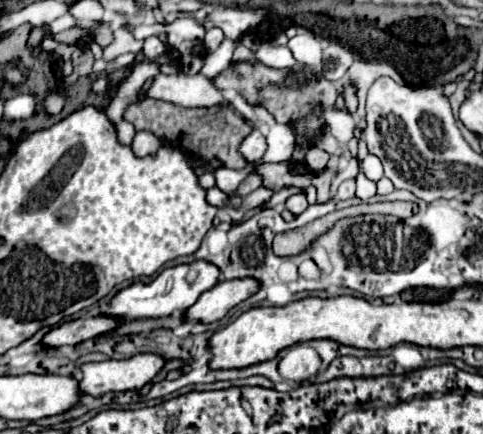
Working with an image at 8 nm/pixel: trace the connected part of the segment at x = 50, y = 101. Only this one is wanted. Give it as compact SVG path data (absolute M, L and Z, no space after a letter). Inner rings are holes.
M51 92L51 94L43 96L43 100L41 100L41 110L43 110L45 114L49 114L49 116L59 114L59 112L63 110L63 106L65 106L65 98L63 98L63 94L55 94L55 92Z

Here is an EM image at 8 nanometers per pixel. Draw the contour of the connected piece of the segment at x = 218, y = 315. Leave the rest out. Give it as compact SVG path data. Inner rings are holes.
M221 280L211 290L203 292L199 300L183 312L185 322L197 320L201 324L221 320L233 306L257 292L257 280Z

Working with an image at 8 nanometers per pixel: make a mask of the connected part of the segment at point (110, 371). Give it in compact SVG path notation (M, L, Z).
M137 354L123 360L91 362L81 366L79 390L95 398L107 392L129 392L149 384L163 368L165 360L159 354Z

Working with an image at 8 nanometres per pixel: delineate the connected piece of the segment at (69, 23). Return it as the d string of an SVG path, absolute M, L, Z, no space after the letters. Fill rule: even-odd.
M65 14L65 16L57 18L55 22L51 22L51 24L49 24L49 30L51 30L51 32L61 32L61 30L67 30L67 28L73 28L73 26L75 26L73 16L71 16L71 14Z

